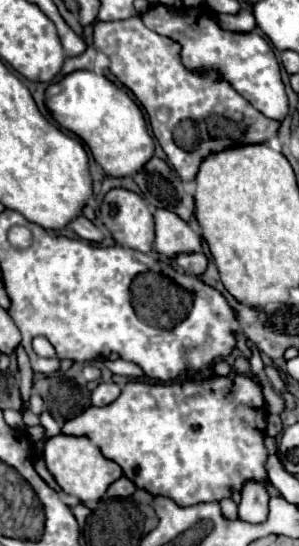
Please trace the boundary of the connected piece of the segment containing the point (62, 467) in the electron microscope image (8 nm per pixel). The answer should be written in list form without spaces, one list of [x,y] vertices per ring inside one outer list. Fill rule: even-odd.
[[[57,434],[47,440],[45,452],[43,452],[45,464],[49,472],[55,476],[57,484],[63,488],[63,492],[77,496],[81,502],[97,502],[105,494],[105,490],[123,476],[123,470],[107,460],[101,450],[85,436],[67,436],[67,434]]]

